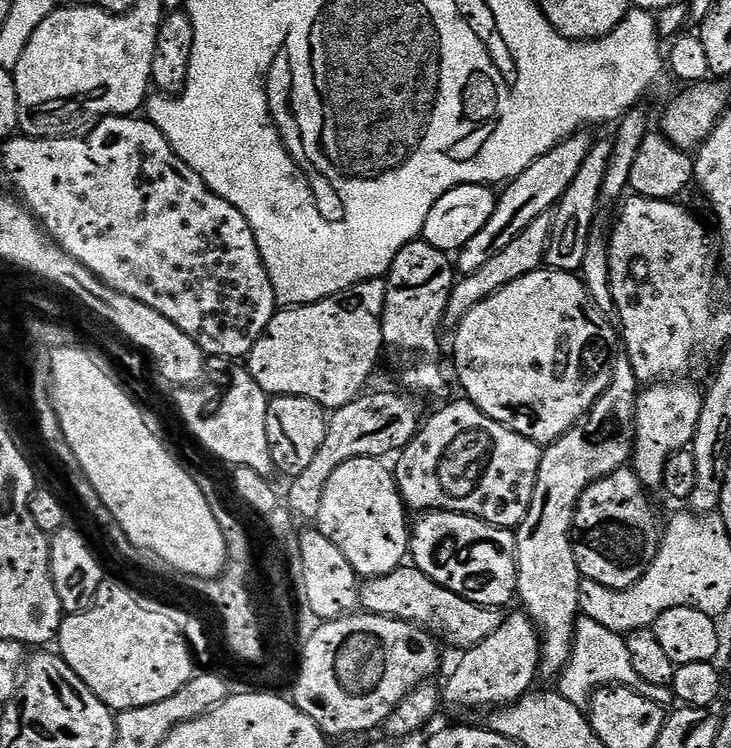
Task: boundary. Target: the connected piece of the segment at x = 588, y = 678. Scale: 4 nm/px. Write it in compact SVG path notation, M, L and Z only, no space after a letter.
M580 616L576 621L576 633L572 639L572 653L558 677L558 691L561 696L574 702L574 706L587 709L592 695L599 688L609 686L632 688L642 694L642 698L650 698L661 706L668 706L668 703L673 703L674 700L671 687L650 686L650 682L642 682L642 678L638 678L634 665L630 662L627 639L621 633L606 630L606 626Z

